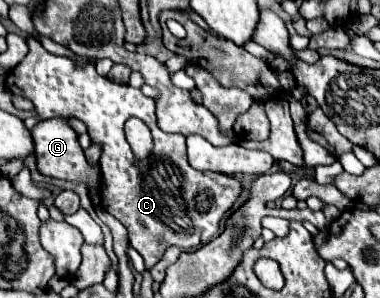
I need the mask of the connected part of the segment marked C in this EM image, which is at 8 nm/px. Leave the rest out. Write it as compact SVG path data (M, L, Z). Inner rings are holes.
M26 37L28 43L28 55L16 65L16 87L20 93L34 103L34 111L38 119L48 119L48 117L76 117L82 119L88 125L88 133L92 141L102 143L102 157L100 157L100 167L102 167L102 183L104 183L104 195L108 199L108 213L112 213L126 229L130 237L130 245L144 257L146 269L156 265L164 251L170 245L178 245L180 249L198 249L210 241L218 233L218 223L222 221L224 213L234 205L234 201L240 195L242 185L224 173L214 173L214 171L196 171L188 165L186 159L186 137L180 133L164 133L156 125L156 115L154 115L154 99L142 95L140 89L134 89L130 85L120 85L110 81L108 77L102 77L96 73L96 65L90 61L86 65L76 65L70 57L58 57L48 53L36 37ZM128 117L138 117L142 119L154 137L154 151L148 159L140 161L134 165L134 155L132 149L124 137L124 121Z

